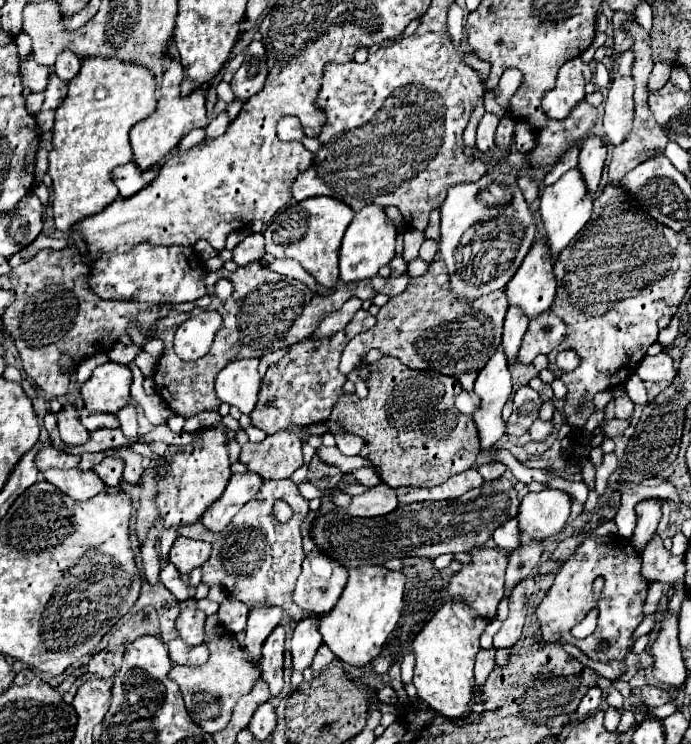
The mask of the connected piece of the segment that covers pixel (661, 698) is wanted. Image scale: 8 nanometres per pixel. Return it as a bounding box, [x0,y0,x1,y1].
[642,685,670,707]

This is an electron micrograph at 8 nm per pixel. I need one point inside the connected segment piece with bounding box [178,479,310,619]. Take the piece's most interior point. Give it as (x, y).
(257, 559)

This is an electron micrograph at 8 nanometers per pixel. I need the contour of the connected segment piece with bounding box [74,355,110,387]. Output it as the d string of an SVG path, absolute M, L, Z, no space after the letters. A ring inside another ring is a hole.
M96 355L96 357L92 357L92 359L86 359L78 369L76 369L76 387L80 387L90 375L92 375L92 371L98 367L98 365L102 365L102 363L108 363L110 359L108 359L108 355Z

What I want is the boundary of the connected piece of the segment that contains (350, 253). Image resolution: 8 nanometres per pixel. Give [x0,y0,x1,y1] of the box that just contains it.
[340,205,396,283]

